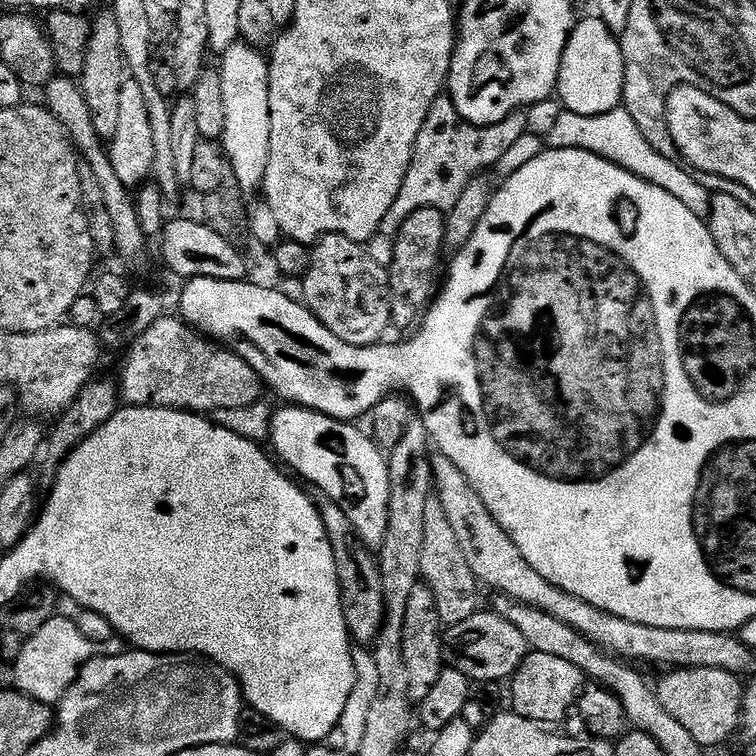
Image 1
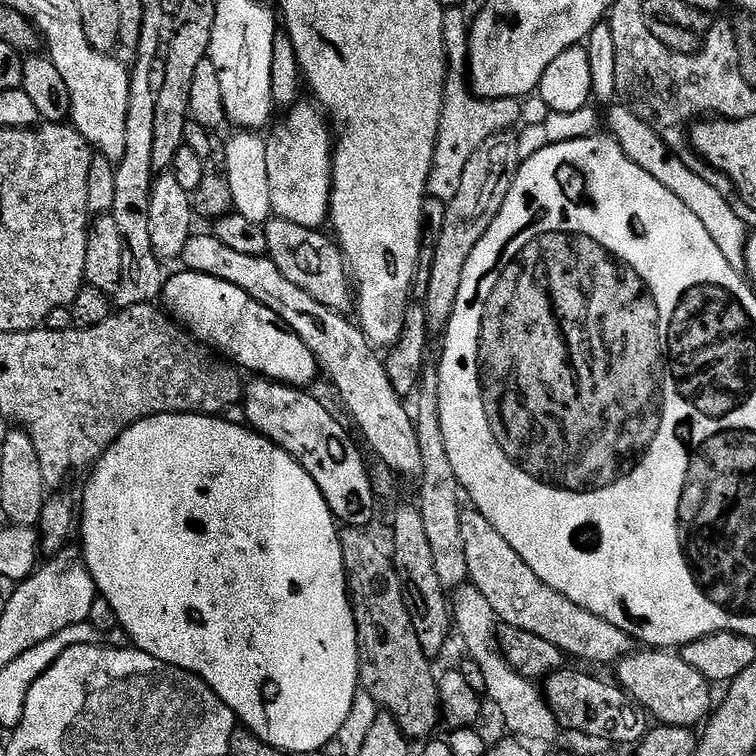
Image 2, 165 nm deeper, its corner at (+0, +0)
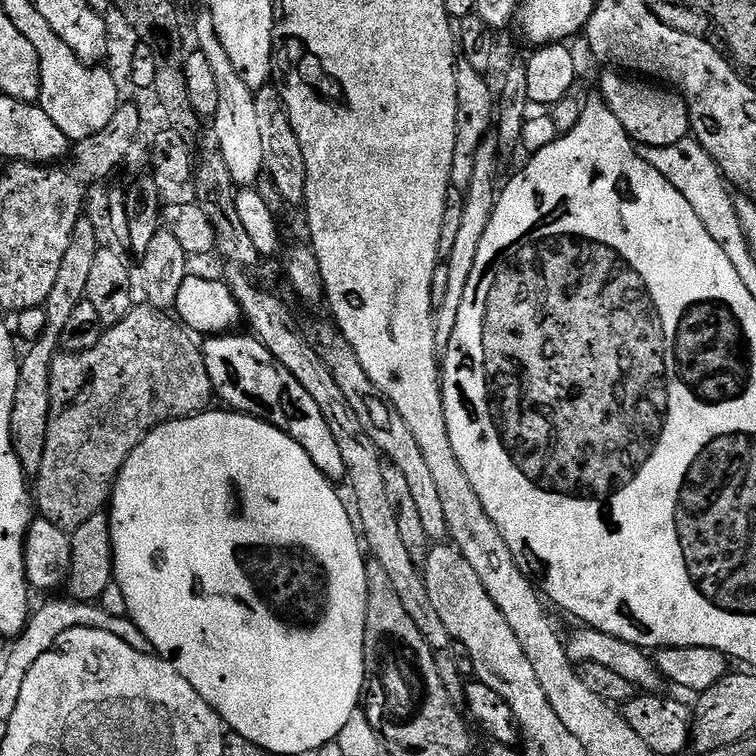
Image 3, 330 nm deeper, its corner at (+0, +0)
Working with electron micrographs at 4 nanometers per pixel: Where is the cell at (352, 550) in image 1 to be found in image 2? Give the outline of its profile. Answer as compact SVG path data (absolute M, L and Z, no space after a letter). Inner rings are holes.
M344 526L339 534L360 651L359 687L398 722L405 736L423 741L442 724L440 685L437 673L432 673L433 661L422 650L418 634L414 634L400 575L392 565L391 555L385 549L383 552L365 529Z

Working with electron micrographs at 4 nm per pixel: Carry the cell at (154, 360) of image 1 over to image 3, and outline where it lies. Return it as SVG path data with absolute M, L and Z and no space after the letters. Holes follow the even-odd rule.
M133 306L122 322L104 331L98 346L90 346L85 352L57 354L50 370L52 405L46 430L46 454L42 454L40 473L34 478L34 504L43 520L54 522L54 526L69 534L76 532L82 522L105 511L126 458L130 458L147 432L171 420L184 420L209 411L208 403L214 400L212 383L206 374L201 345L192 339L193 333L167 311Z

